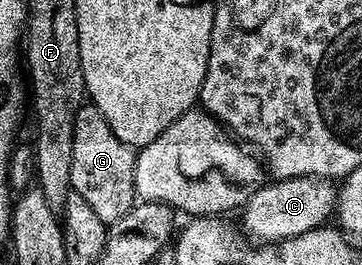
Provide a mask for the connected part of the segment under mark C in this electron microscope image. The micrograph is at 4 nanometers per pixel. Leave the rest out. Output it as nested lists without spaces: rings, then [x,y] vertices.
[[[303,176],[271,183],[271,186],[270,183],[263,184],[259,190],[255,190],[245,206],[241,207],[241,229],[247,239],[258,244],[282,242],[285,238],[295,238],[331,221],[338,204],[338,190],[331,179]]]

